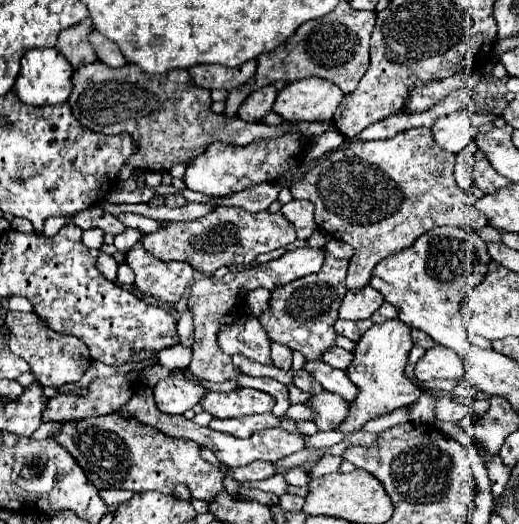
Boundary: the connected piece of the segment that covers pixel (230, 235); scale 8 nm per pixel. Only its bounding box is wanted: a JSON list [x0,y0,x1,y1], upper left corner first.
[142,207,296,275]

